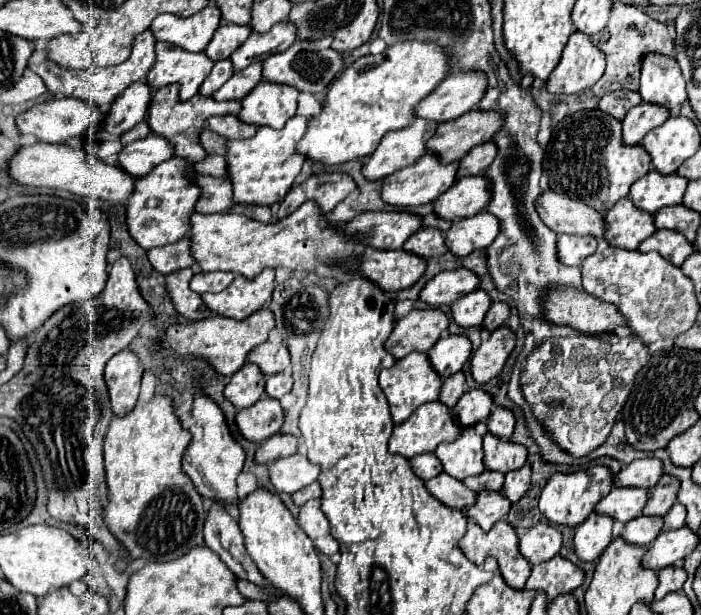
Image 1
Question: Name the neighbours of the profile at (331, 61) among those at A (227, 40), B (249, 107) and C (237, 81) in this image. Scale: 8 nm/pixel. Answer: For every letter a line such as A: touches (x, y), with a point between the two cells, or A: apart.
A: apart
B: touches (282, 83)
C: touches (262, 69)

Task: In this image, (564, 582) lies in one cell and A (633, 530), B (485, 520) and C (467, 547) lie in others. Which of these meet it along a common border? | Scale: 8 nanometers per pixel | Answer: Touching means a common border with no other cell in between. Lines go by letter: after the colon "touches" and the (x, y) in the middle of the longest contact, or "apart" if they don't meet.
A: apart
B: apart
C: touches (528, 576)

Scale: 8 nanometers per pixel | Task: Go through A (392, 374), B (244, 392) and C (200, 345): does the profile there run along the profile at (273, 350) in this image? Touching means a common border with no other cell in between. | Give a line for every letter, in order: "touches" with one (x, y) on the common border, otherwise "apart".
A: apart
B: touches (258, 367)
C: touches (254, 348)

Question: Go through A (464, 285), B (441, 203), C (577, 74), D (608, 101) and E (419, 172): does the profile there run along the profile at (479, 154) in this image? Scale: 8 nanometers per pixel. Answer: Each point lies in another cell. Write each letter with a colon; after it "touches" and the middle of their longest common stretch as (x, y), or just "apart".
A: apart
B: touches (471, 174)
C: apart
D: apart
E: touches (457, 168)

